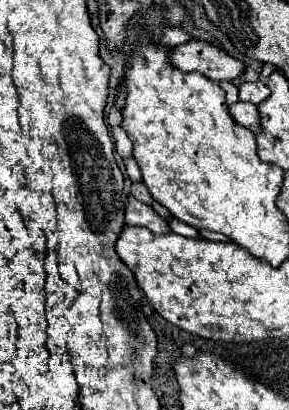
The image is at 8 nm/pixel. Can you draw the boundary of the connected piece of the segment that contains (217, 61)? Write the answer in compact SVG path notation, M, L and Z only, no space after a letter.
M189 40L169 50L169 62L181 72L199 72L213 82L235 80L245 72L245 64L209 42Z

